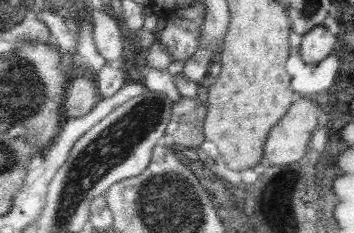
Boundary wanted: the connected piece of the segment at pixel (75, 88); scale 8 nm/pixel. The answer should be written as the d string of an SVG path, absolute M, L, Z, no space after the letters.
M81 73L70 77L66 89L66 101L62 108L65 118L87 115L101 99L96 83Z

